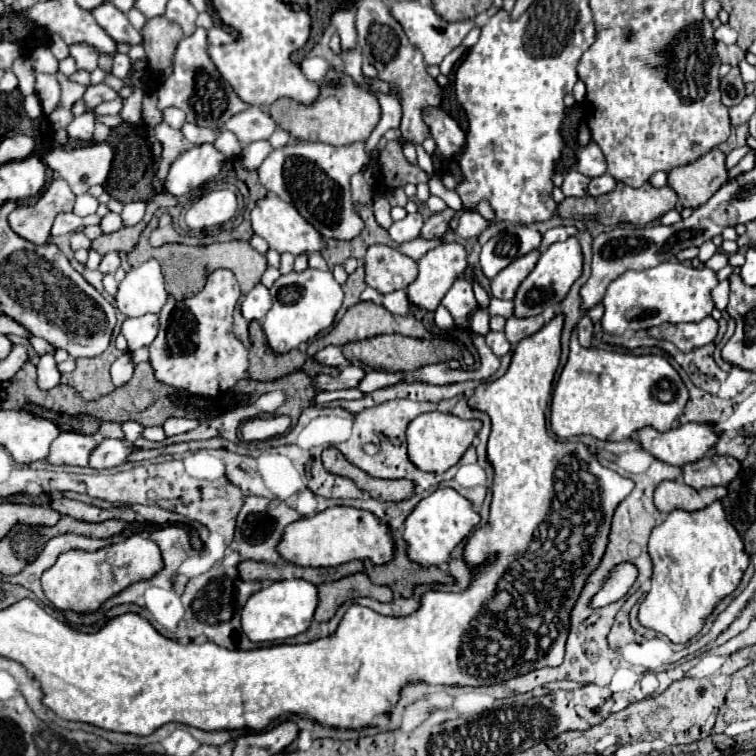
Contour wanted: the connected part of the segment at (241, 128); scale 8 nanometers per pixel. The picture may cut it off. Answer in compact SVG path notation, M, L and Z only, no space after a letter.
M249 107L247 111L231 117L223 129L233 131L241 145L249 145L259 139L269 139L277 129L277 123L273 123L273 117L265 109Z

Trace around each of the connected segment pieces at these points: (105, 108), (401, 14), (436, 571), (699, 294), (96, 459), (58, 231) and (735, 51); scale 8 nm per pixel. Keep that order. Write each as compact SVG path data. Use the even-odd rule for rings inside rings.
M117 97L117 99L109 101L109 103L99 105L99 107L97 107L97 113L99 113L99 115L115 115L115 113L121 111L121 107L123 107L123 99Z
M417 1L393 3L391 5L391 13L401 23L401 27L403 27L405 35L409 37L409 41L423 53L427 65L439 65L443 61L443 57L447 53L451 53L455 47L459 47L461 41L465 39L465 35L475 27L475 21L471 21L471 19L449 23L449 21L441 19L431 7L423 7Z
M395 529L393 537L395 537L393 561L389 561L385 565L375 565L371 561L365 561L365 573L369 575L369 579L373 583L387 585L401 597L413 597L413 591L417 585L431 585L431 583L453 585L453 577L447 571L443 571L439 567L425 569L407 557L403 529Z
M665 261L643 271L625 271L607 287L601 325L607 333L621 335L625 329L645 331L661 323L701 321L715 307L711 301L711 291L717 287L717 283L719 281L711 269L687 267L681 261Z
M103 439L97 449L93 449L89 465L95 469L107 469L127 463L127 457L133 453L133 443L125 439Z
M61 213L61 215L57 215L57 219L55 219L55 223L53 223L51 235L67 235L67 233L79 229L81 225L89 225L89 223L97 223L97 221L99 221L97 215L89 215L87 219L81 219L81 217L77 217L77 215L73 215L73 213Z
M717 41L717 55L723 63L729 65L737 65L741 59L745 59L745 53L737 45L725 45L721 41Z

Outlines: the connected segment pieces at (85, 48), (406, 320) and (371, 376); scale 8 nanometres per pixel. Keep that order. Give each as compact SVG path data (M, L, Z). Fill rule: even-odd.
M75 45L75 47L71 47L71 57L75 59L77 69L83 69L87 73L97 69L97 53L89 45Z
M361 301L361 303L353 305L353 307L349 307L347 313L343 315L343 319L327 335L315 339L309 345L307 353L315 355L319 349L323 349L327 345L345 345L349 341L361 341L361 339L369 339L369 337L375 337L375 335L381 335L381 333L399 333L399 335L407 335L407 337L431 339L431 333L425 329L425 325L417 317L413 317L413 315L405 315L405 317L393 315L393 313L385 311L385 307L379 307L379 305L371 303L371 301Z
M369 371L365 373L365 377L359 381L359 385L355 389L359 389L361 393L369 393L369 391L375 391L379 387L385 387L385 385L393 385L397 383L399 379L407 377L407 373L387 373L387 371Z

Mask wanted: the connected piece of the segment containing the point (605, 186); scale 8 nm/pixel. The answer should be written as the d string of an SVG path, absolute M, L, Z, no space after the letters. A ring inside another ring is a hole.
M601 175L601 177L595 177L595 179L591 179L591 183L589 183L589 191L587 191L587 195L603 195L603 193L609 193L609 191L613 191L613 187L615 187L615 177L611 177L611 175Z

